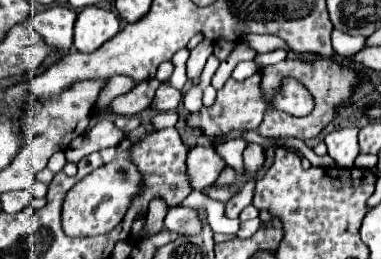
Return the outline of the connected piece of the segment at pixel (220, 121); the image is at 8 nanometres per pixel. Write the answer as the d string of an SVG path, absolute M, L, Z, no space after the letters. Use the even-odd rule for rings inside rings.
M256 71L246 81L228 79L226 85L218 91L218 97L216 97L214 105L202 107L200 111L186 115L188 127L196 129L196 131L202 131L212 143L222 141L230 131L256 131L258 125L262 123L264 111L268 107L264 97L262 97L262 91L260 91L260 81L262 81L262 71Z

